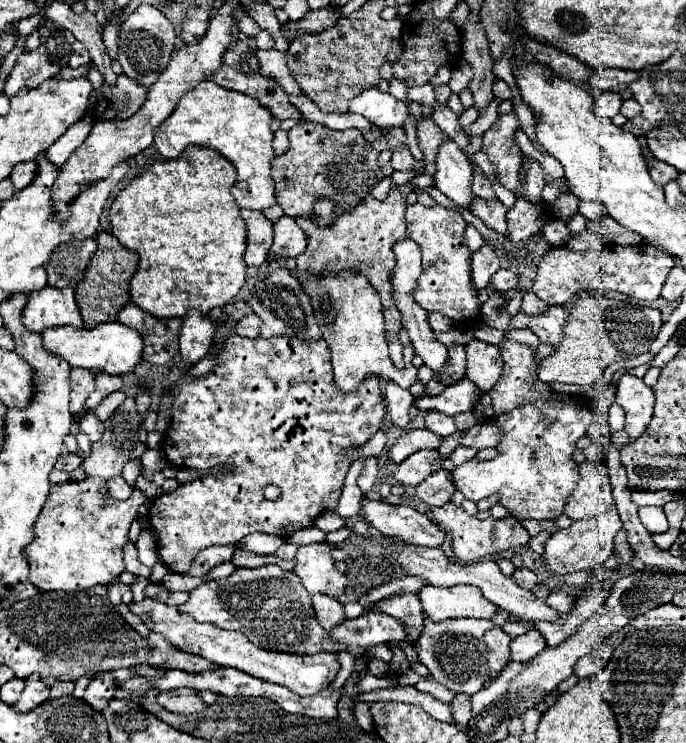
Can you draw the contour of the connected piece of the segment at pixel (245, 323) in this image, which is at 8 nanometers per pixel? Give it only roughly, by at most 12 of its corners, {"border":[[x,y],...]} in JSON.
{"border":[[248,314],[232,326],[244,338],[258,338],[262,320]]}

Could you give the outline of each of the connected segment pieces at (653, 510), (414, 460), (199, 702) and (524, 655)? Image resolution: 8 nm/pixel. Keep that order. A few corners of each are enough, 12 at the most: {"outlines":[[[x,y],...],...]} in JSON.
{"outlines":[[[658,506],[638,508],[642,524],[652,534],[668,530]],[[418,450],[398,464],[394,478],[404,486],[424,482],[436,450]],[[196,690],[158,694],[158,704],[174,714],[198,714],[206,702]],[[538,630],[512,638],[510,658],[528,662],[546,648]]]}

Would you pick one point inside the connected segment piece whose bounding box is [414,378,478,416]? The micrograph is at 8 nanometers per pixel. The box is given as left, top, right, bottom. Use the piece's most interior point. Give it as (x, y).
(458, 398)

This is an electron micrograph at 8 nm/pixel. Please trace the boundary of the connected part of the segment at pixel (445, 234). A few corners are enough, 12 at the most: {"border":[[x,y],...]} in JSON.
{"border":[[454,208],[406,210],[422,250],[416,302],[472,326],[466,220]]}

